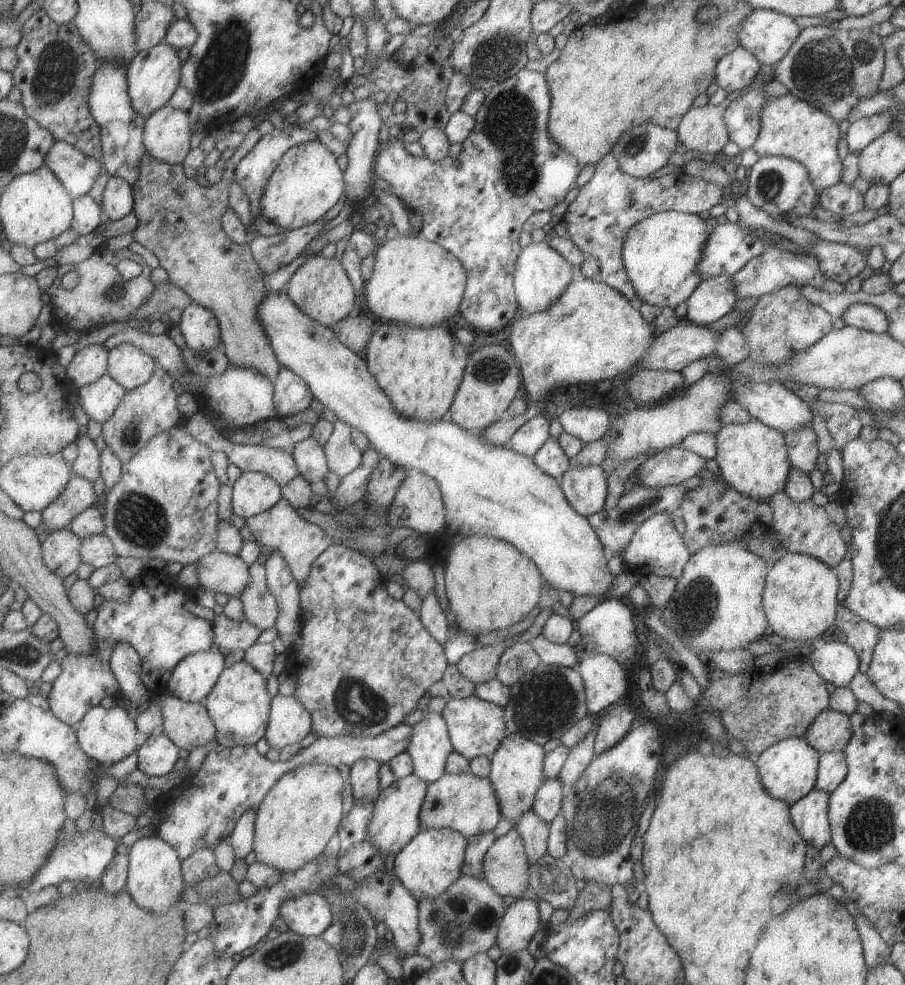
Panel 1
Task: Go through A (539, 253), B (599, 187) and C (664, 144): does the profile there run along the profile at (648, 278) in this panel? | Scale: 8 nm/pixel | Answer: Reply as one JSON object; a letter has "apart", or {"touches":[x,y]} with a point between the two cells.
{"A":"apart","B":{"touches":[624,239]},"C":"apart"}

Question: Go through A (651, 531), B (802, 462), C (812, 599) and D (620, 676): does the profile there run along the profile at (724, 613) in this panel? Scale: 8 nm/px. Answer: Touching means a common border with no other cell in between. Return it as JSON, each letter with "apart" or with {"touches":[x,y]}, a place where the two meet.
{"A":{"touches":[682,567]},"B":"apart","C":{"touches":[761,599]},"D":"apart"}

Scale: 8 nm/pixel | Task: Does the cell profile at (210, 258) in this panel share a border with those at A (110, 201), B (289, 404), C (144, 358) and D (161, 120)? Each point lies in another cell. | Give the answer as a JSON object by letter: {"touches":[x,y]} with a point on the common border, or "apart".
{"A":{"touches":[135,198]},"B":{"touches":[276,375]},"C":"apart","D":{"touches":[163,161]}}

